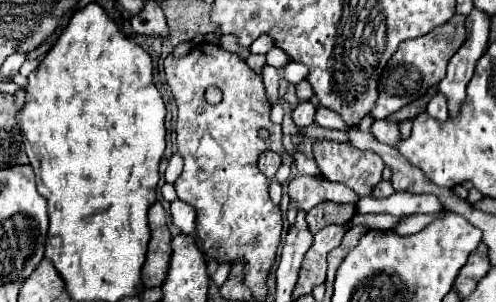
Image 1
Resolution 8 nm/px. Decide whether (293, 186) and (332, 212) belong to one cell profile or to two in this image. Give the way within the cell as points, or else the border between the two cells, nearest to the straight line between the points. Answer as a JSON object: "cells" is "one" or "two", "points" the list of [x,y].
{"cells":"two","points":[[306,212],[310,211],[310,209],[313,209],[318,203],[322,203],[322,201],[333,201],[334,203],[339,204],[355,204]]}

